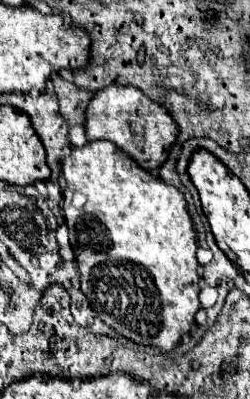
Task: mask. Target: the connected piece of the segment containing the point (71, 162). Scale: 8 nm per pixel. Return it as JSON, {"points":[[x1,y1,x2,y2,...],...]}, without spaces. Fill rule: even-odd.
{"points":[[94,140,86,142,82,148,72,148,72,152,62,158,62,174,66,180,62,210,82,274,82,292,94,312,118,334,138,344,172,350,182,334,190,332,194,314,200,310,198,242,184,194,140,168,124,150,108,140]]}

